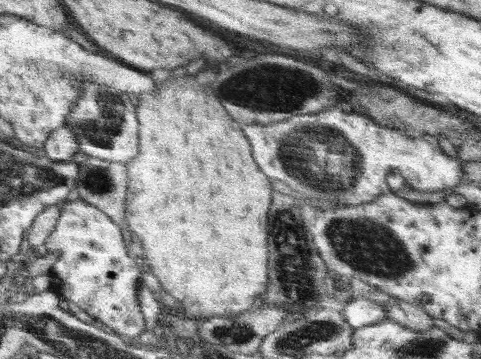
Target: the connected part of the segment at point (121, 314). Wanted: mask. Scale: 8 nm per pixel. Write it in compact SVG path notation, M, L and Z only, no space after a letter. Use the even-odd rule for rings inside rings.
M73 197L61 206L62 217L57 229L51 234L45 246L49 252L58 254L58 262L51 273L54 277L54 290L70 301L70 308L74 309L85 318L94 318L106 324L108 330L121 334L128 341L134 341L138 334L146 330L144 318L138 306L138 278L140 268L136 258L132 260L126 252L126 244L122 240L120 226L112 221L97 205L88 204L82 199Z

